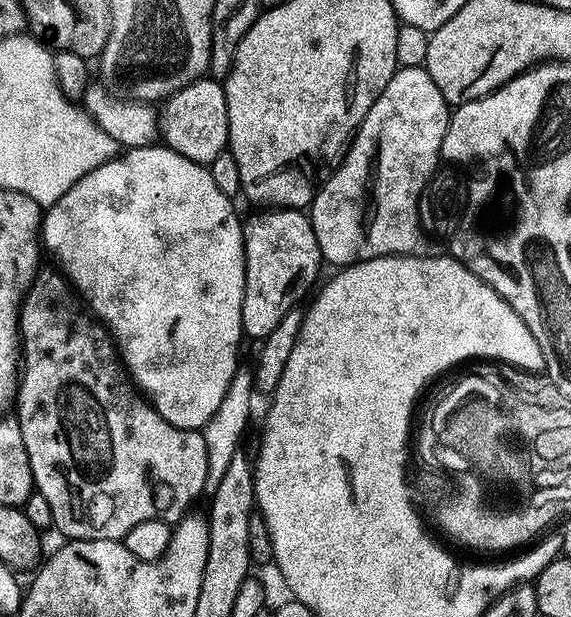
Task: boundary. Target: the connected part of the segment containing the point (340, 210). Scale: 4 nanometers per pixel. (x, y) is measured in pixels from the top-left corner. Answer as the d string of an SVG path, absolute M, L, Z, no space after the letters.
M402 66L386 84L382 96L374 100L374 108L366 112L362 124L352 135L344 157L336 170L317 189L312 199L310 217L314 236L318 240L321 259L333 262L333 267L352 266L375 258L412 256L426 243L426 235L420 228L420 194L424 185L437 173L441 165L440 149L446 136L450 117L450 104L438 92L438 84L424 66Z

